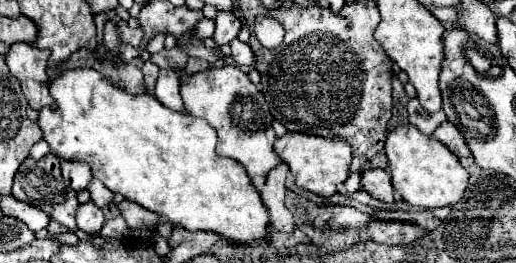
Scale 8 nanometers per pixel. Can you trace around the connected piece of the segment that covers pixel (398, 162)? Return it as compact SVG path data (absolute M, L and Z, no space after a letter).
M399 125L387 135L385 153L389 157L389 173L393 187L409 205L437 209L461 201L469 183L469 173L441 141L423 135L413 125Z

